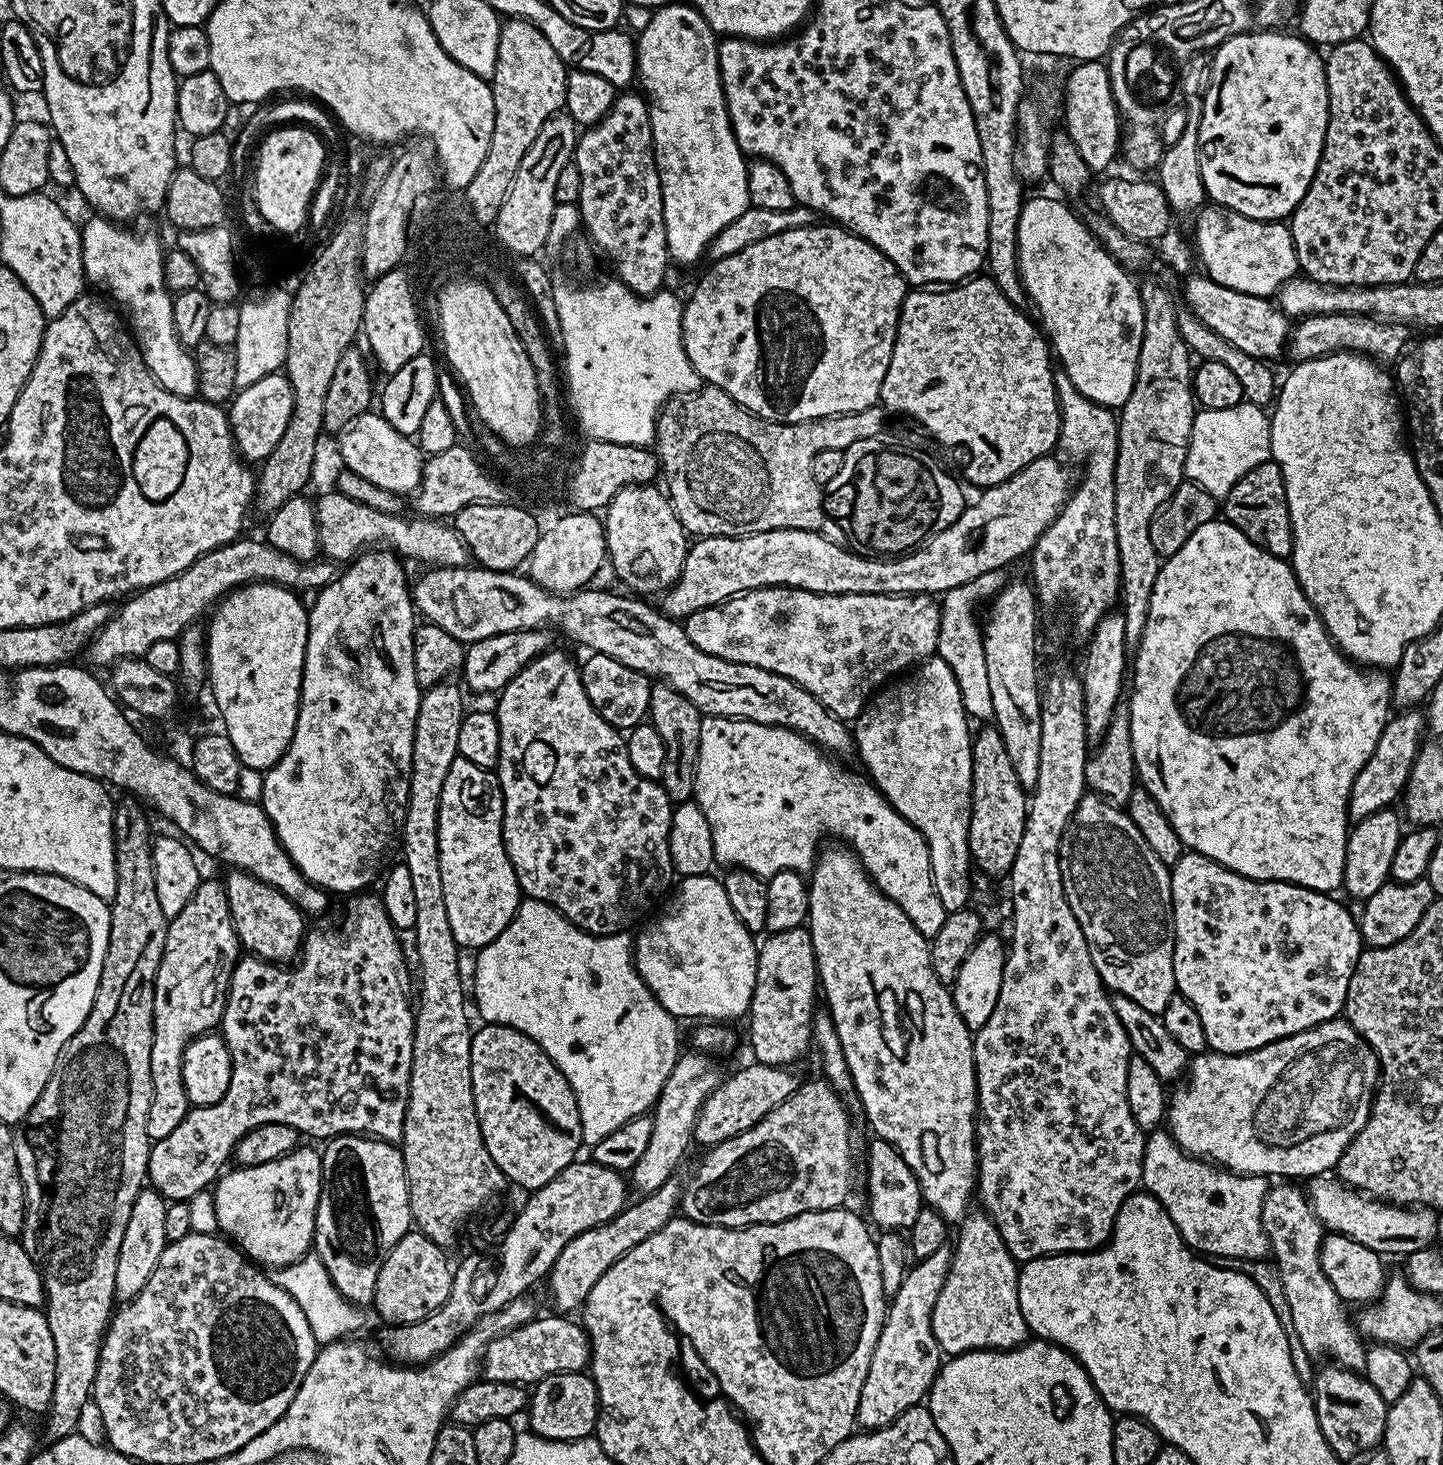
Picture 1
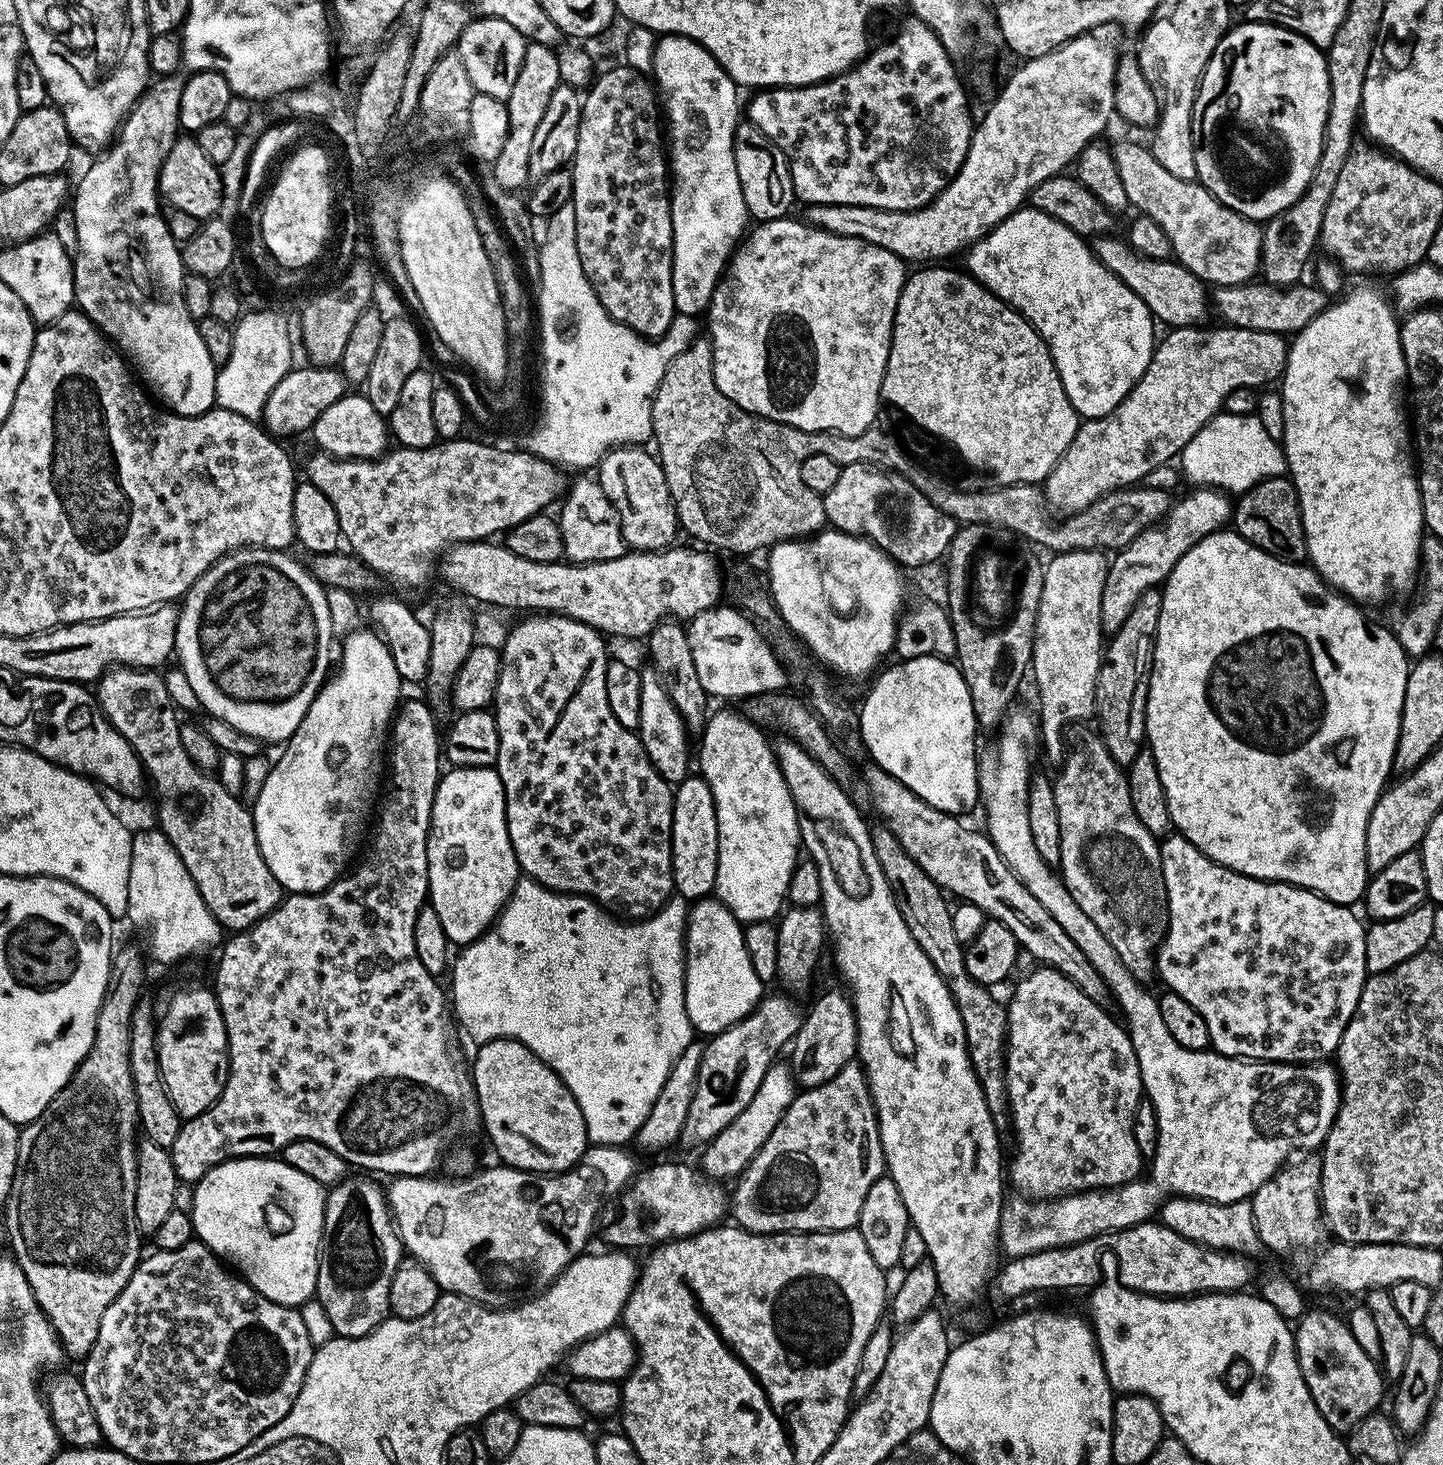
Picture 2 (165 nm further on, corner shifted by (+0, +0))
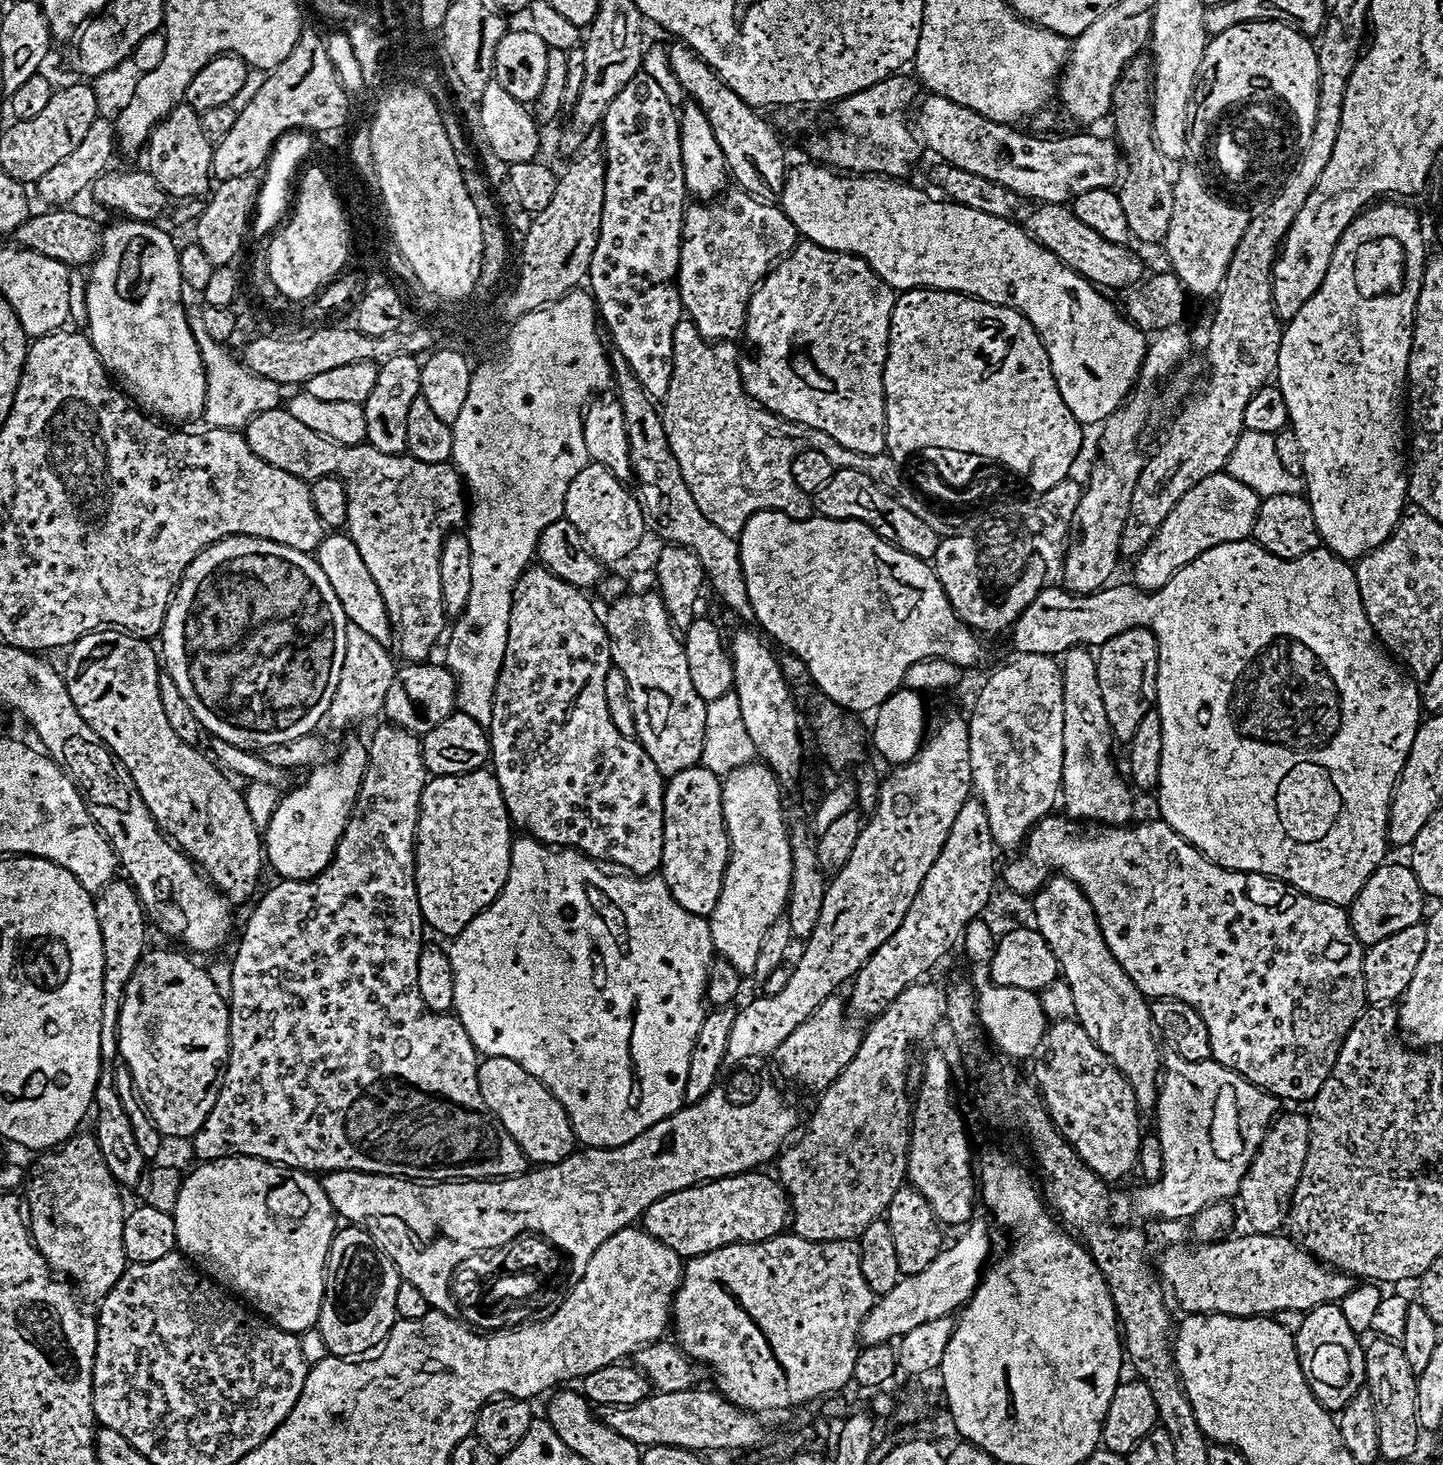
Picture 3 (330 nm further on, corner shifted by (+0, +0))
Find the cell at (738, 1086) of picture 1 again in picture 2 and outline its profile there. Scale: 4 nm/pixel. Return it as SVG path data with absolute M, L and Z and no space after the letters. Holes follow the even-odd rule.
M844 990L822 993L813 1002L812 1009L803 1013L791 1048L790 1067L801 1089L818 1086L837 1076L842 1066L853 1063L856 1056L856 1011L852 1008L849 993Z

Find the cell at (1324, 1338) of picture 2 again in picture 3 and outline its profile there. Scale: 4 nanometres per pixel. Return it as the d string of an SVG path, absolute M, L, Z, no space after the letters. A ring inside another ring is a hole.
M1337 1303L1320 1304L1311 1311L1305 1313L1304 1322L1300 1330L1293 1337L1296 1346L1296 1353L1299 1358L1299 1366L1303 1376L1307 1378L1315 1398L1325 1409L1331 1412L1343 1411L1345 1405L1349 1403L1359 1393L1365 1385L1365 1358L1364 1348L1359 1344L1359 1335L1350 1329L1350 1324L1346 1316Z

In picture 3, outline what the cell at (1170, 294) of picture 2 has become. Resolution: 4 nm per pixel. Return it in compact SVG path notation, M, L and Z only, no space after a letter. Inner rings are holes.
M1041 203L1028 216L1026 231L1029 236L1050 250L1068 268L1073 268L1079 276L1084 276L1101 289L1123 290L1145 279L1144 264L1131 252L1131 247L1106 242L1100 234L1094 234L1090 226L1078 222L1071 207L1062 204Z

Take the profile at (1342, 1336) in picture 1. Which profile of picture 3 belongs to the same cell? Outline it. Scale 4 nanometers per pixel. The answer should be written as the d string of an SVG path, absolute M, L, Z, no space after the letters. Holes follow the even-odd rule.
M1300 1114L1279 1115L1265 1131L1263 1142L1252 1160L1248 1172L1243 1176L1238 1193L1249 1229L1264 1235L1279 1233L1286 1222L1286 1210L1280 1207L1282 1200L1289 1199L1305 1165L1309 1142L1309 1119Z

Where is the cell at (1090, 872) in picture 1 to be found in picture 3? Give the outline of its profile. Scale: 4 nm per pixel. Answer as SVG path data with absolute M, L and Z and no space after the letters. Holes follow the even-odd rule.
M1087 647L1069 648L1059 661L1062 674L1062 778L1060 791L1062 793L1062 808L1069 812L1067 815L1076 820L1104 820L1108 826L1124 826L1132 816L1132 792L1129 781L1116 769L1112 761L1112 744L1114 737L1106 722L1106 706L1102 703L1102 689L1098 686L1098 666L1095 655Z

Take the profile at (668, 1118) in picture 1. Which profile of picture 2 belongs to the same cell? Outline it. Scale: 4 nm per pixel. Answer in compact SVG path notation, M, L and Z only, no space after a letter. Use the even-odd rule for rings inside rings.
M765 995L746 1018L735 1021L729 1028L717 1031L704 1044L704 1057L698 1066L698 1078L694 1086L694 1096L690 1098L690 1112L682 1126L679 1143L703 1146L714 1139L746 1106L750 1098L758 1094L766 1070L777 1059L784 1043L795 1041L800 1028L802 1008L788 996Z

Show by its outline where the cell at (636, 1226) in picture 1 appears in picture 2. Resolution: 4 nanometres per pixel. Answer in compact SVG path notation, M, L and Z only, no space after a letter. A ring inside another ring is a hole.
M774 1062L768 1067L766 1078L762 1078L762 1086L758 1086L758 1094L750 1098L750 1106L746 1106L746 1110L742 1110L742 1114L738 1114L738 1118L734 1118L734 1122L730 1122L730 1126L722 1130L722 1134L718 1134L703 1145L702 1171L705 1176L717 1182L728 1182L728 1179L731 1181L739 1177L744 1167L754 1158L754 1154L762 1150L762 1142L766 1142L766 1138L774 1132L774 1126L778 1124L792 1099L798 1094L796 1077L792 1075L791 1067L787 1063L780 1063Z

